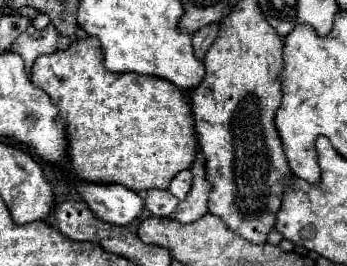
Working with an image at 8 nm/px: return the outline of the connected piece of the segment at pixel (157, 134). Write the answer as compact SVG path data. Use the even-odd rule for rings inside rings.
M88 36L74 40L66 50L40 56L32 66L30 78L60 108L58 118L64 120L68 136L68 170L76 178L88 182L116 182L134 192L142 192L152 188L168 188L176 172L192 166L196 156L196 132L184 92L164 78L134 72L116 74L106 70L100 42L96 38Z

